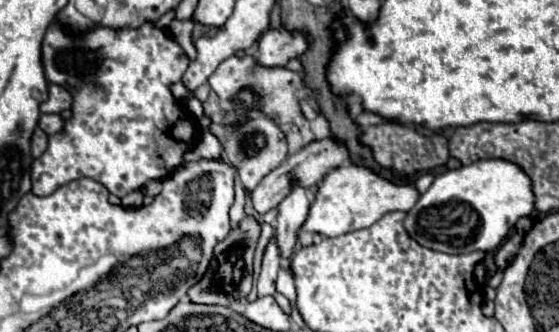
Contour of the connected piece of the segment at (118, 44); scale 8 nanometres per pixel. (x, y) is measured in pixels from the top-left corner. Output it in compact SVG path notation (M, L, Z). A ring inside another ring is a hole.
M53 22L53 26L47 28L45 40L43 40L43 68L45 68L45 76L47 76L49 82L63 86L73 96L73 106L71 106L71 118L65 120L63 130L57 132L57 134L53 134L53 136L49 136L47 150L37 160L33 160L33 164L31 164L33 194L37 194L37 196L49 196L59 186L63 186L63 184L67 184L67 182L71 182L71 180L75 180L79 176L91 176L93 180L97 180L99 184L103 184L111 194L123 198L129 192L139 190L139 188L143 188L145 184L149 184L153 180L163 180L169 174L181 170L185 166L185 152L189 150L189 146L197 138L197 126L195 126L195 120L191 116L187 116L185 110L181 108L181 104L173 98L171 84L175 84L175 82L181 80L181 76L183 76L183 72L185 72L187 66L189 66L189 58L183 52L183 48L173 40L173 36L169 34L169 30L157 28L153 22L143 22L137 28L121 28L121 30L111 30L107 26L95 26L95 28L89 28L89 30L79 32L79 34L69 34L69 32L65 32L65 28L59 22Z

